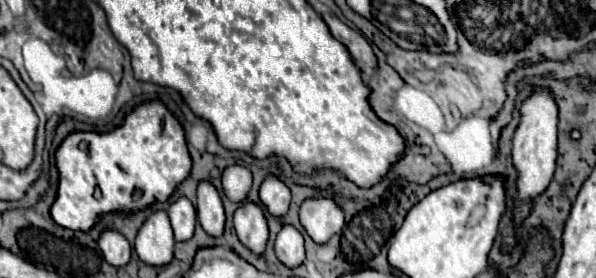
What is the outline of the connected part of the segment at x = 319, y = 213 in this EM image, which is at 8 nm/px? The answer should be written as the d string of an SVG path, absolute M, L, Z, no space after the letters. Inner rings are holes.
M332 198L306 200L300 208L300 224L316 244L324 244L342 230L344 214Z

